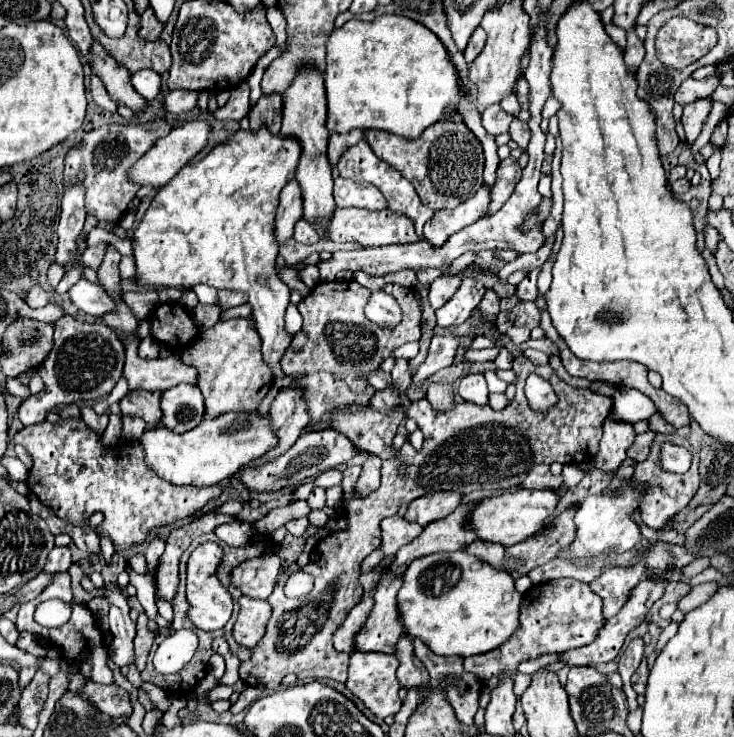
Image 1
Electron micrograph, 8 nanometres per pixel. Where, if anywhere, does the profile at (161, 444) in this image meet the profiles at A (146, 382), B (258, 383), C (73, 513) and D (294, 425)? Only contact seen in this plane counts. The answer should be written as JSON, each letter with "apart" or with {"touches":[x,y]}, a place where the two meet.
{"A":"apart","B":{"touches":[221,414]},"C":{"touches":[166,479]},"D":{"touches":[272,447]}}

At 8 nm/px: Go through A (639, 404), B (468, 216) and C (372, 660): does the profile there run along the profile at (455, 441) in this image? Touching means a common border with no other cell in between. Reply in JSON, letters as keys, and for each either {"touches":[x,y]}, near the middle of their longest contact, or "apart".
{"A":{"touches":[612,405]},"B":"apart","C":{"touches":[348,664]}}

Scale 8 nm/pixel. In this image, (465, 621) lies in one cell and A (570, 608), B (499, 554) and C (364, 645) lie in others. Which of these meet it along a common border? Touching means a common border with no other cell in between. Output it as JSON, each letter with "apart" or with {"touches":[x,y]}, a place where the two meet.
{"A":{"touches":[507,640]},"B":{"touches":[482,559]},"C":{"touches":[397,604]}}

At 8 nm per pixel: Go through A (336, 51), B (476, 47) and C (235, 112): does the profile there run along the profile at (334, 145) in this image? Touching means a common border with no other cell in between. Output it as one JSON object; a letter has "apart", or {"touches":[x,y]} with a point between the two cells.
{"A":{"touches":[346,131]},"B":"apart","C":"apart"}

